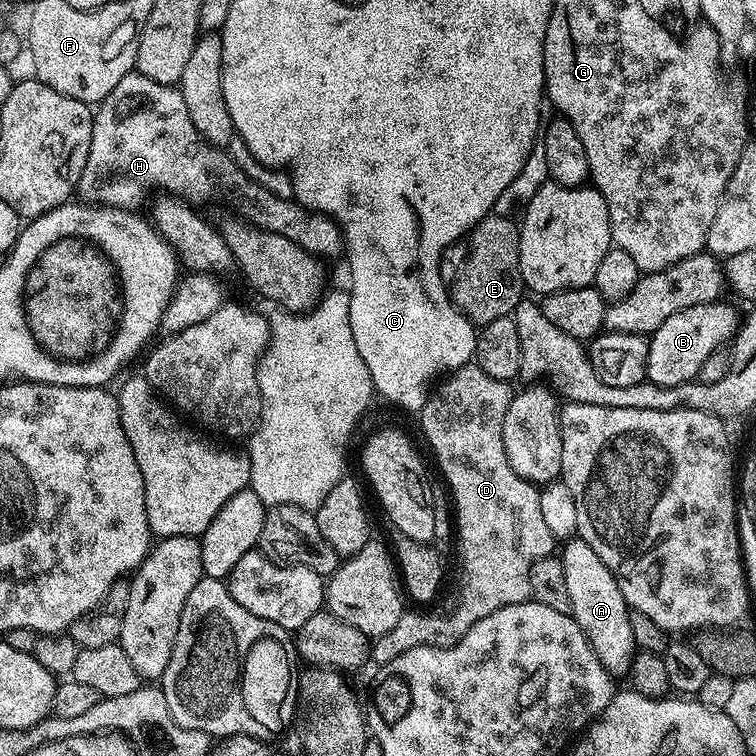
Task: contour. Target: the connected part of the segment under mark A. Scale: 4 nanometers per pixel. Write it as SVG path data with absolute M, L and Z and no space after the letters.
M573 538L563 545L564 552L559 553L562 566L565 567L567 593L570 596L570 614L578 622L578 626L586 634L594 654L598 654L598 662L613 678L627 677L632 670L632 659L638 651L634 642L634 634L630 630L630 609L622 590L618 590L618 582L614 574L590 550L585 540Z

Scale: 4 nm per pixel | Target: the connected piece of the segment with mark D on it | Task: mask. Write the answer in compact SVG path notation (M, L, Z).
M469 362L447 373L431 389L428 401L420 409L420 428L436 455L445 482L452 487L452 500L456 503L460 552L464 555L464 589L452 616L428 612L432 610L405 610L391 630L375 637L370 648L373 665L390 662L418 645L454 646L486 614L529 600L531 566L543 556L553 555L552 547L557 547L558 541L542 522L540 488L521 478L510 466L502 442L502 422L514 395L512 387L509 381L490 378L486 370Z

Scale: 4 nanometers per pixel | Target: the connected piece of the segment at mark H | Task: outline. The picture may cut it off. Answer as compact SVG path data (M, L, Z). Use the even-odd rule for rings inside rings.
M133 70L130 74L126 74L126 78L122 78L122 82L118 82L118 86L114 86L114 90L110 90L110 94L106 94L106 98L100 101L98 107L95 109L92 118L92 137L90 138L90 154L86 158L86 166L82 166L82 174L80 181L76 183L75 191L78 193L79 199L89 206L99 206L101 208L109 209L123 209L123 210L140 210L144 204L144 199L151 194L155 188L164 188L165 193L183 198L187 203L193 206L201 206L200 204L220 204L223 200L228 200L232 196L232 208L237 217L241 220L247 220L248 223L266 230L270 234L282 234L282 238L290 238L290 242L294 242L298 246L302 246L302 250L306 250L311 255L317 258L325 258L324 256L341 255L342 252L342 237L340 234L340 227L337 226L335 220L329 216L323 216L321 212L312 212L308 208L304 208L296 201L295 198L289 198L287 195L279 196L276 192L271 192L264 184L259 184L252 176L247 176L242 169L236 168L236 164L227 156L223 147L207 144L203 138L196 132L194 122L190 122L190 113L186 110L186 102L182 102L182 94L179 87L163 84L162 82L154 82L154 78L146 78L142 73Z

